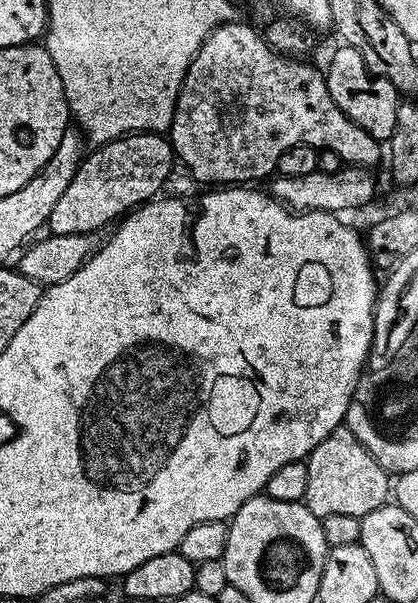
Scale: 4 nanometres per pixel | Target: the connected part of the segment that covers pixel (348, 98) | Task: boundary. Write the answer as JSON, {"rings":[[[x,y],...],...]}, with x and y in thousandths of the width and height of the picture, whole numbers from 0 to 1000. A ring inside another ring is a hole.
{"rings":[[[813,73],[811,83],[792,95],[792,103],[778,108],[778,126],[787,158],[883,224],[892,224],[900,234],[923,235],[940,224],[940,211],[950,204],[950,184],[959,172],[959,156],[931,138],[931,131],[900,128],[878,116],[873,98],[864,98],[859,86],[844,78]]]}

